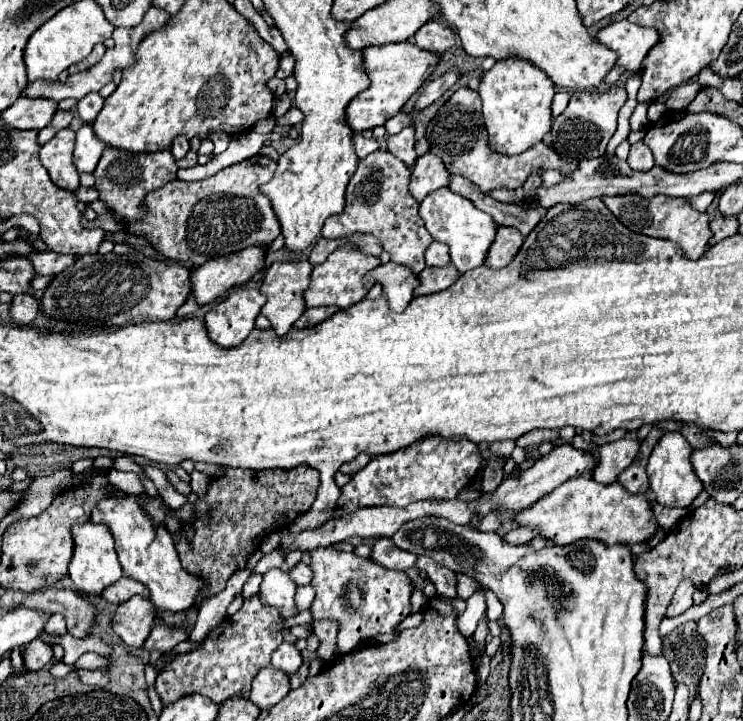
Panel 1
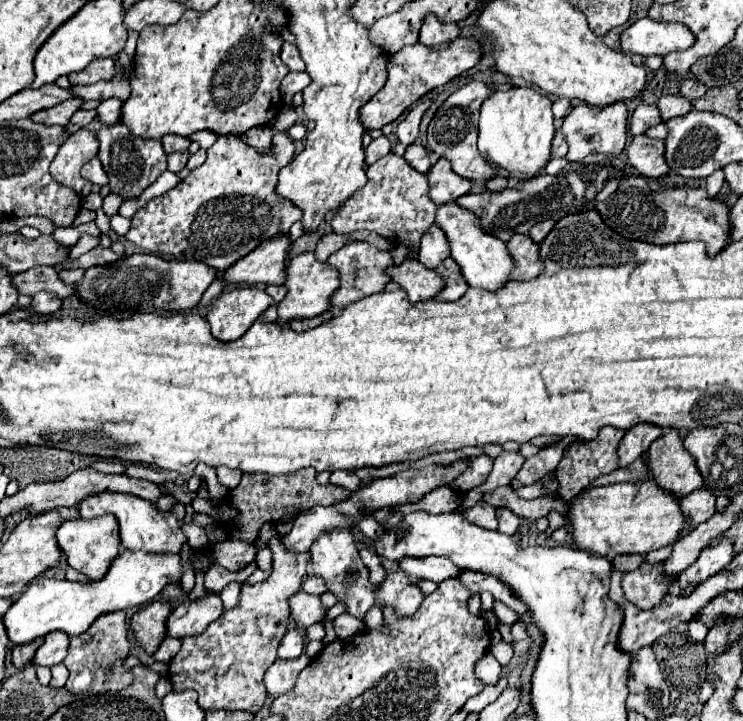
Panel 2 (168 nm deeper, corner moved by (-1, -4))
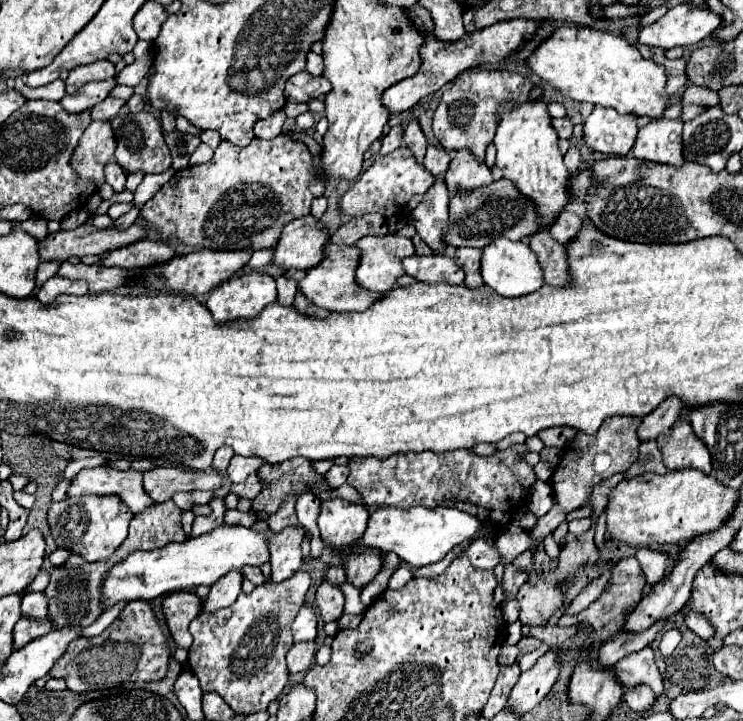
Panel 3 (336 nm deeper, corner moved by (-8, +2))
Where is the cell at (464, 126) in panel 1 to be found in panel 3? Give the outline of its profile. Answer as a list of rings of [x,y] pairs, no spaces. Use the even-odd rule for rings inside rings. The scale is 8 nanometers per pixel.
[[[467,70],[463,72],[449,90],[443,92],[443,98],[433,114],[433,134],[445,150],[467,148],[479,162],[485,160],[485,150],[495,136],[495,110],[501,102],[525,102],[529,90],[533,88],[531,80],[515,72],[499,70]]]

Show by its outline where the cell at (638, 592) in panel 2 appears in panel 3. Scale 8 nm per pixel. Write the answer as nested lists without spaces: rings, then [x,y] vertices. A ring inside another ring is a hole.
[[[623,558],[615,566],[611,582],[607,584],[605,592],[587,610],[583,610],[581,614],[577,614],[577,616],[561,616],[559,626],[575,626],[577,622],[587,622],[599,634],[599,638],[605,640],[605,638],[609,638],[611,634],[615,634],[617,630],[623,628],[623,622],[627,620],[629,610],[635,608],[639,604],[639,600],[641,600],[645,584],[647,584],[647,580],[645,580],[645,574],[643,574],[637,558]]]

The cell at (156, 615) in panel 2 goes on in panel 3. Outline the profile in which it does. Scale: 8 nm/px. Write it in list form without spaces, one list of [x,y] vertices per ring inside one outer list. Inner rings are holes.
[[[187,590],[173,592],[163,598],[161,602],[167,628],[179,648],[189,648],[193,638],[189,634],[189,622],[199,614],[201,610],[201,600]]]

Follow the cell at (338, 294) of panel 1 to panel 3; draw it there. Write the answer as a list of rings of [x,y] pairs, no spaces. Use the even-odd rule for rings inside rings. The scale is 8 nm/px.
[[[365,236],[357,242],[361,250],[359,266],[355,270],[355,280],[361,288],[377,294],[385,294],[395,286],[395,280],[405,274],[401,260],[413,256],[415,248],[409,238],[401,236]],[[371,260],[377,260],[373,264]]]

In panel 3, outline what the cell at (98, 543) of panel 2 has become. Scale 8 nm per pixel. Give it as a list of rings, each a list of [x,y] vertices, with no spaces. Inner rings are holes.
[[[79,496],[63,502],[51,502],[49,526],[59,548],[71,550],[87,562],[111,558],[121,542],[127,538],[127,528],[133,514],[117,496]]]

